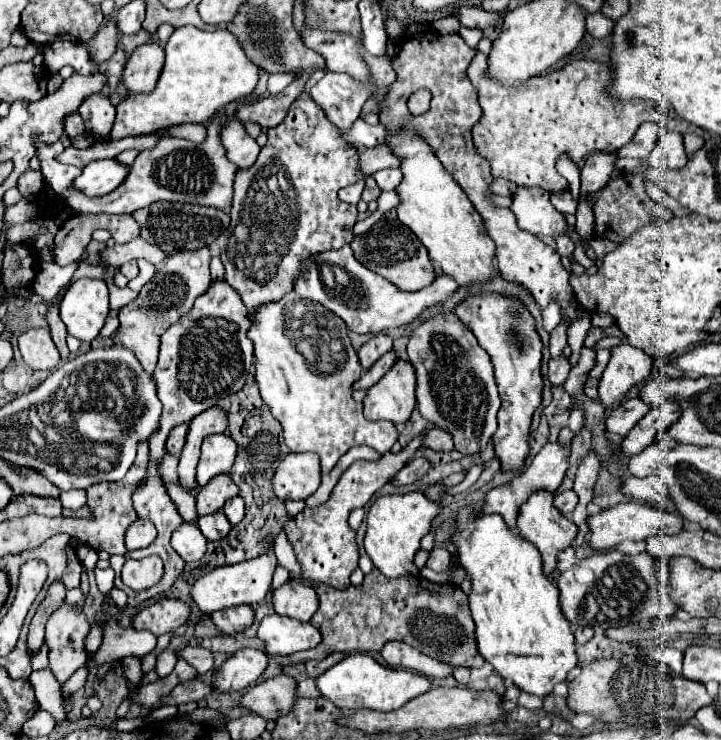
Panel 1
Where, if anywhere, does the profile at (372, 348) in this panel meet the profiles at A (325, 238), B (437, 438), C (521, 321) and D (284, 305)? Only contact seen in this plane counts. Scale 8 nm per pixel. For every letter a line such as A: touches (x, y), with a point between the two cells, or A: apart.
A: apart
B: apart
C: apart
D: touches (359, 361)

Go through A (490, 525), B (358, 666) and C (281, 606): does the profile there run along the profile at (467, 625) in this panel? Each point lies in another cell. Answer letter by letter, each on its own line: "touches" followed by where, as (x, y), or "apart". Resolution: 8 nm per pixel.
A: touches (474, 630)
B: touches (358, 652)
C: touches (318, 603)

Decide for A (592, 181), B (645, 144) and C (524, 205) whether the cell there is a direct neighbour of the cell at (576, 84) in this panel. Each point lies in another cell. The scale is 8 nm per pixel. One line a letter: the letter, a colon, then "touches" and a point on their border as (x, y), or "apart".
A: touches (601, 151)
B: touches (634, 134)
C: touches (535, 186)

